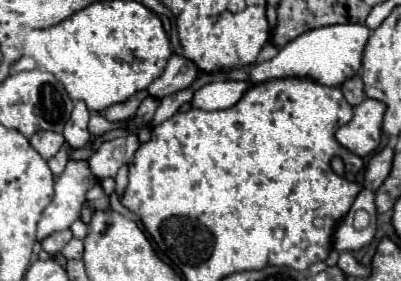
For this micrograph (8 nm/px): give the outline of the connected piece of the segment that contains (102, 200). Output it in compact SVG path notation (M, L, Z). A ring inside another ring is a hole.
M95 185L93 189L89 189L87 201L85 201L83 211L81 211L81 219L83 219L85 223L89 223L93 211L97 211L97 209L109 209L109 197L103 193L101 185Z

